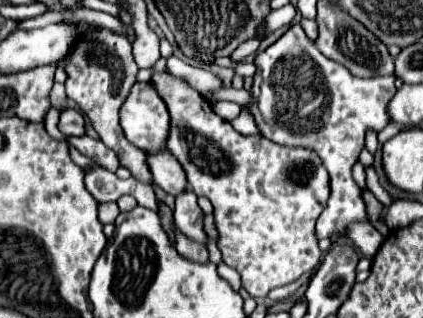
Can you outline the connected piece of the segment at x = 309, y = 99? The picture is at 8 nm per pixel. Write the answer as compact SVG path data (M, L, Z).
M292 25L274 45L270 45L266 51L258 53L254 59L256 75L254 75L254 89L252 89L252 103L246 105L246 109L254 115L254 121L258 125L258 131L268 141L274 141L278 145L286 147L302 147L308 151L314 151L322 165L326 167L330 175L330 199L326 209L316 221L316 237L330 237L332 233L344 235L344 229L354 223L366 219L364 205L362 205L362 191L358 189L356 181L352 179L352 167L358 161L360 151L364 149L364 135L368 129L382 131L390 123L388 103L396 93L394 77L372 77L372 79L360 79L354 77L344 65L338 65L330 59L326 59L316 45L306 37L301 25Z

